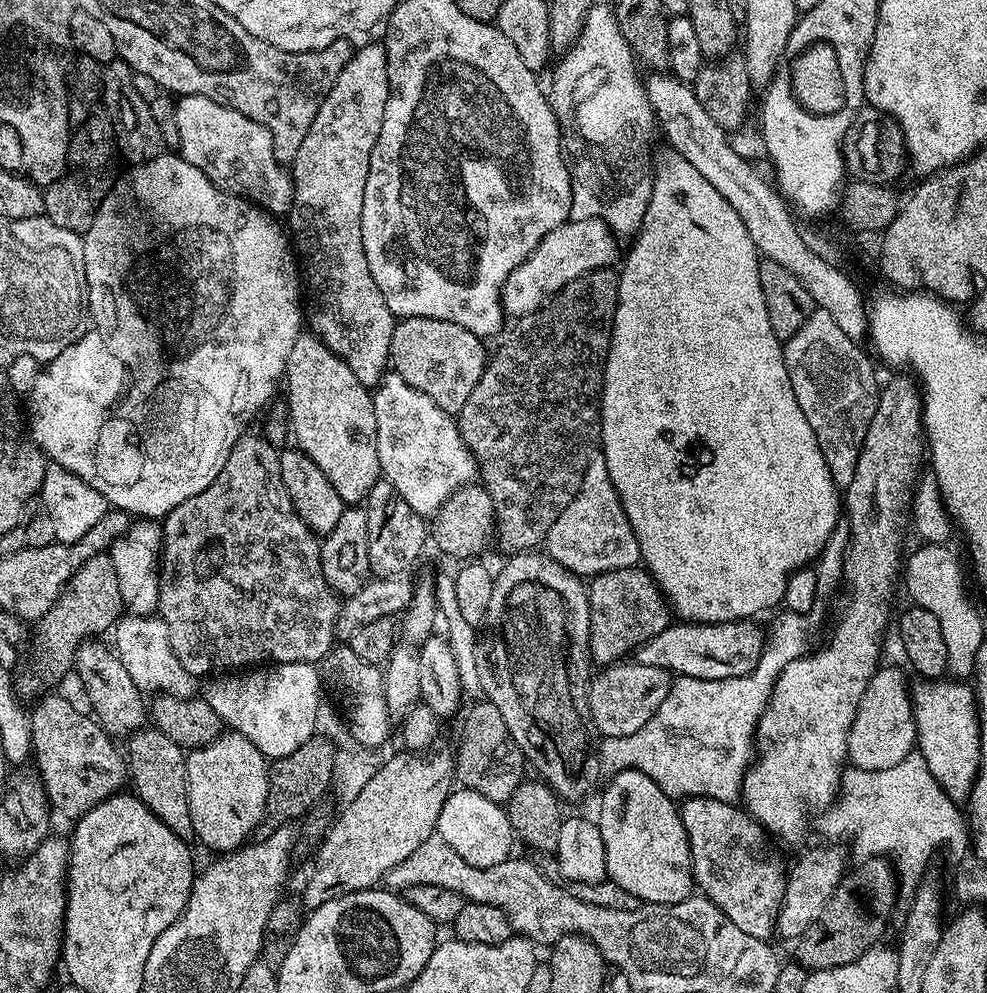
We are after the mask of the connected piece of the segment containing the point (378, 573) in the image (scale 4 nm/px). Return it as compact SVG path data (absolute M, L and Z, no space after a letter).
M383 478L377 480L370 490L366 501L368 509L368 545L370 546L370 566L373 577L403 576L408 567L420 556L424 548L424 540L429 539L430 532L426 527L425 517L418 515L410 506L406 506L406 498L390 486Z

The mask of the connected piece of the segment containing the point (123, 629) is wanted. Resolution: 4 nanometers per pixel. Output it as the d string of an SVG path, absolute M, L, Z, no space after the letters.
M135 614L121 615L114 625L116 657L126 666L130 678L145 693L161 696L176 696L180 700L189 699L193 695L192 677L178 662L178 654L174 654L174 646L170 646L170 630L166 630L166 622L155 615L137 616Z

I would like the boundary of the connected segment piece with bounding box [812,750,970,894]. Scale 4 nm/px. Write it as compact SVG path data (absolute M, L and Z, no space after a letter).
M918 750L888 770L845 767L836 800L813 817L812 826L834 842L840 842L836 840L844 839L846 834L852 836L850 848L855 859L896 857L894 871L898 884L908 894L914 893L925 879L924 871L940 844L948 846L951 856L957 860L969 851L970 828L965 813L939 786Z

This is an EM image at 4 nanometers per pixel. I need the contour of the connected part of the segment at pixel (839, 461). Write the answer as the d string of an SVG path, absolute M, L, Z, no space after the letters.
M813 310L810 318L802 322L802 330L783 341L783 346L794 398L798 398L806 422L810 422L810 430L814 430L814 438L818 438L822 458L826 458L826 466L830 466L830 476L837 488L846 490L850 482L854 482L862 442L882 391L881 385L876 385L869 353L864 353L857 341L846 338L830 314L819 310Z

